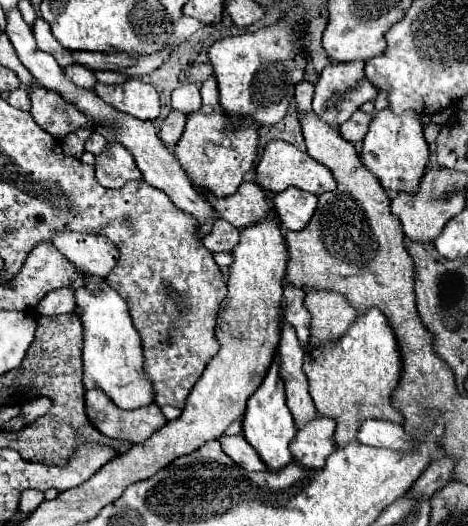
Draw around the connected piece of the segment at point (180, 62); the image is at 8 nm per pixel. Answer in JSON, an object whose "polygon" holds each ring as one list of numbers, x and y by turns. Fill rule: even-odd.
{"polygon":[[205,25,203,29,199,29,195,35,191,35,185,43,181,43,173,53,171,53,171,59,167,63,163,63,155,73,151,73,149,77,143,77,145,81,153,83,153,87,159,91,161,95,161,115,159,119,163,121,167,115,169,115,169,107,171,107,171,91,185,85,185,83,203,83,211,73,213,73,213,65,209,65,209,59,207,59,207,51,209,47,221,37,221,35,231,35,235,33,237,29,231,27,231,29,225,29,225,27,219,27,219,25]]}

